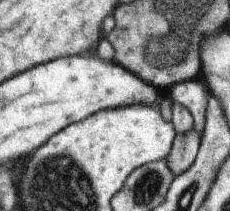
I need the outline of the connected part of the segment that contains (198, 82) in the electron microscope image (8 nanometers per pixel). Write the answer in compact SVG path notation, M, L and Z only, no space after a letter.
M199 76L184 82L178 82L165 90L172 103L183 105L193 119L193 130L200 136L203 134L205 109L209 93L204 81Z

